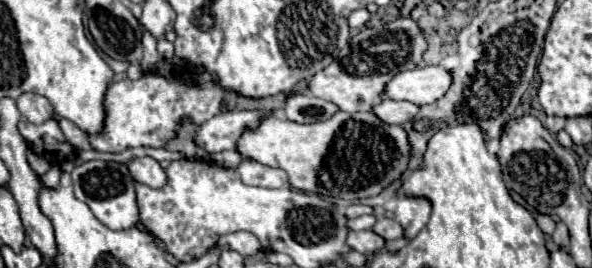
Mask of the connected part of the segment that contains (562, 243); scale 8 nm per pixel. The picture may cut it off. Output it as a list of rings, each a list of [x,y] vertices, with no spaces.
[[[559,221],[555,233],[551,235],[551,239],[553,239],[553,243],[555,243],[559,249],[567,249],[567,247],[569,247],[569,229],[567,229],[567,225]]]

